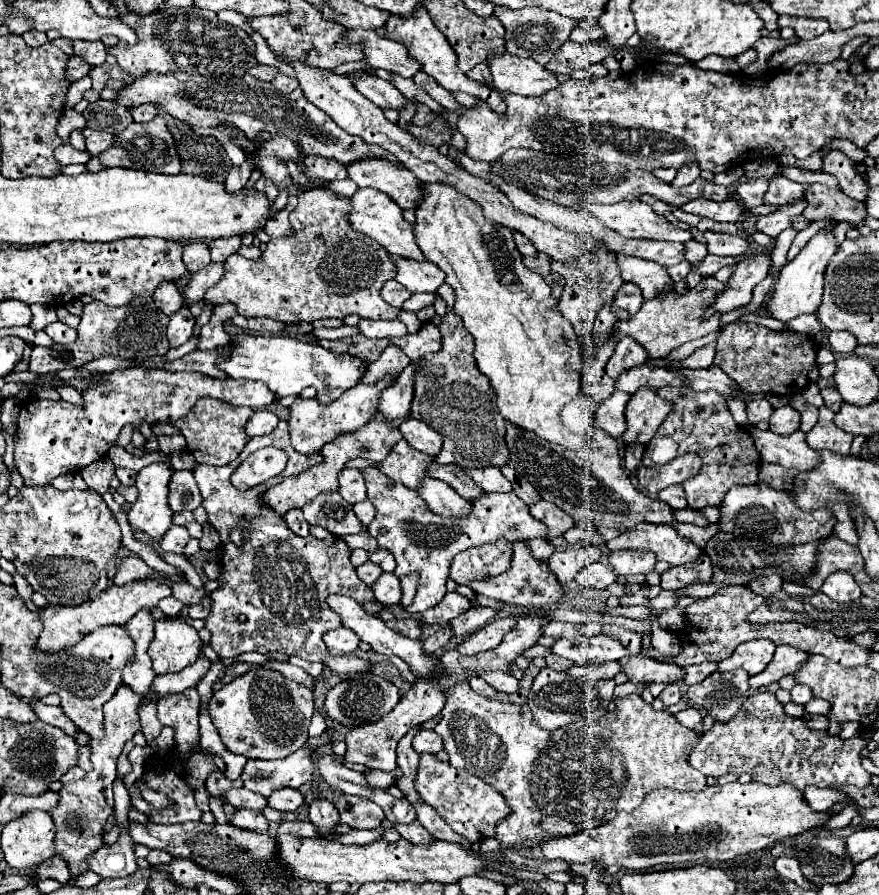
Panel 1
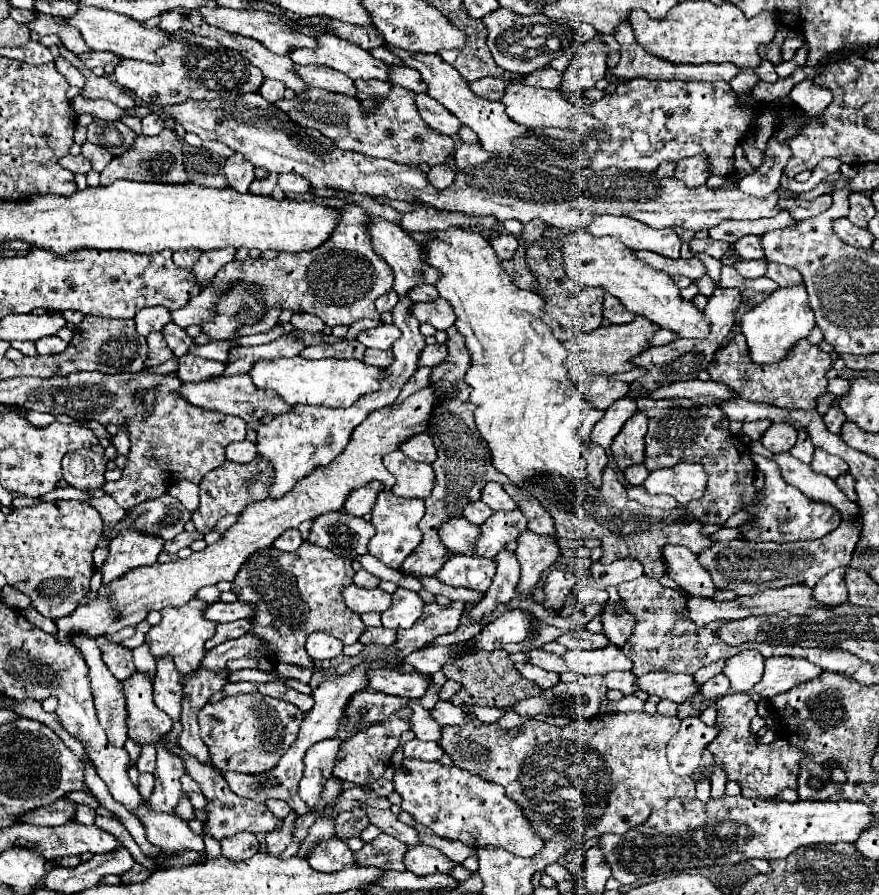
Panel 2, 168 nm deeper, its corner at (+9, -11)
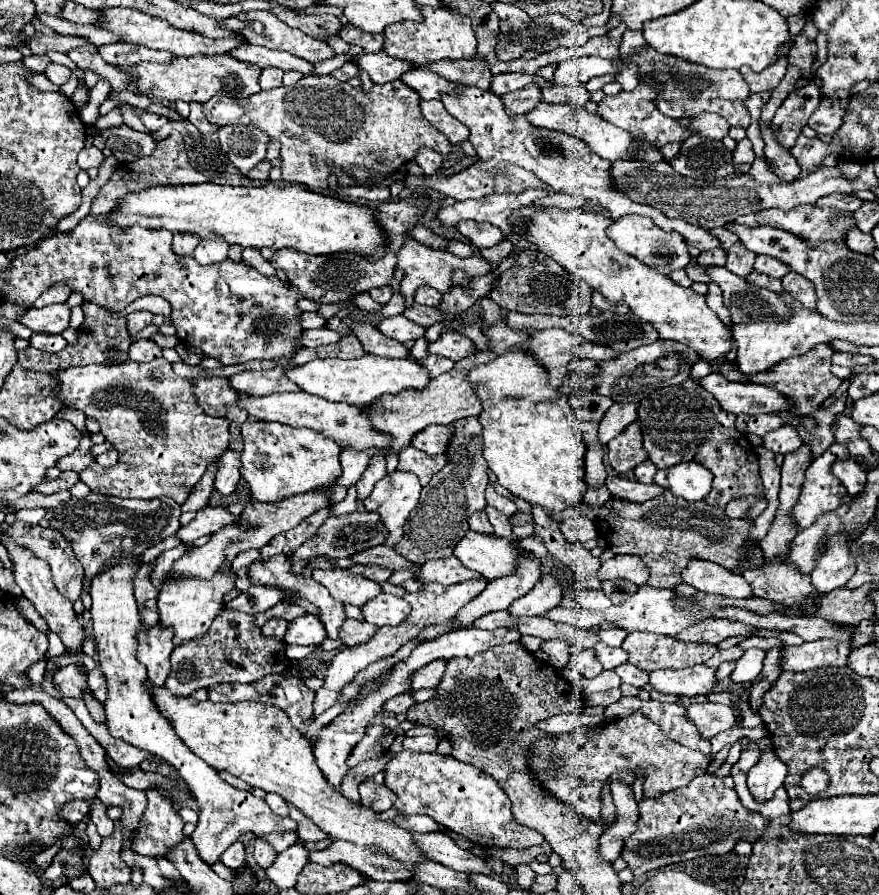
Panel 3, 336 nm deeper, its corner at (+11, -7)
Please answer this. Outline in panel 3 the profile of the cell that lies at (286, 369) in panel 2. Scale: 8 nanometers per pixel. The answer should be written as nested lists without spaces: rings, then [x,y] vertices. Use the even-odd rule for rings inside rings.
[[[362,356],[356,360],[342,360],[342,358],[312,360],[304,366],[294,366],[286,370],[284,374],[308,394],[316,394],[332,402],[346,402],[356,408],[370,404],[382,394],[398,394],[406,388],[420,390],[430,382],[428,374],[424,372],[424,368],[420,368],[418,362],[398,360],[398,358],[378,358],[378,356]]]

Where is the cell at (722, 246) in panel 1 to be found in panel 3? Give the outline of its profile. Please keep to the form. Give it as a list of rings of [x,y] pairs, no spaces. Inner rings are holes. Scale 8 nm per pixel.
[[[756,256],[754,270],[762,272],[762,274],[768,274],[772,278],[782,278],[784,274],[790,272],[790,268],[786,264],[780,264],[780,260],[774,260],[770,256]]]

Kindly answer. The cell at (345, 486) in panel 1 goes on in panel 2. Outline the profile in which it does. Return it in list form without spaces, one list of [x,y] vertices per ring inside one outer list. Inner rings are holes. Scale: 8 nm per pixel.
[[[370,482],[370,484],[366,484],[364,488],[354,490],[354,492],[348,496],[344,508],[346,508],[348,514],[352,514],[352,516],[364,516],[364,514],[368,514],[368,512],[372,510],[374,500],[378,498],[380,490],[384,490],[384,484],[380,484],[380,482]]]

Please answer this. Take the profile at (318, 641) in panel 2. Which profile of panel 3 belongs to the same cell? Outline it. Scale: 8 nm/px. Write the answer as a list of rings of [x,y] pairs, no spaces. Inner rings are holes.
[[[304,614],[288,624],[288,632],[284,640],[288,644],[300,644],[300,646],[322,646],[322,642],[328,638],[324,624],[312,614]]]

